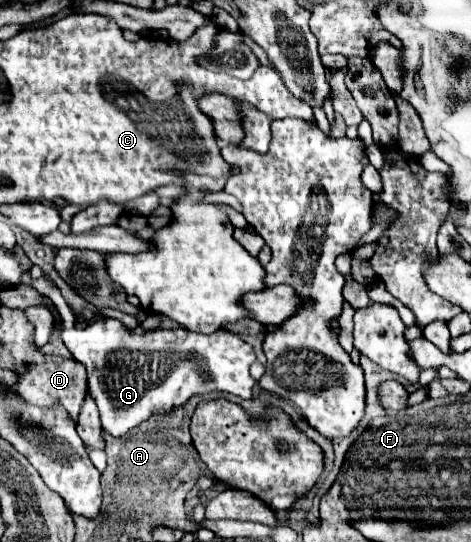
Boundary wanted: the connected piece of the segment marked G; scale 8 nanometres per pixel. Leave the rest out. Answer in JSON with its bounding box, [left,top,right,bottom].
[21,272,255,436]

